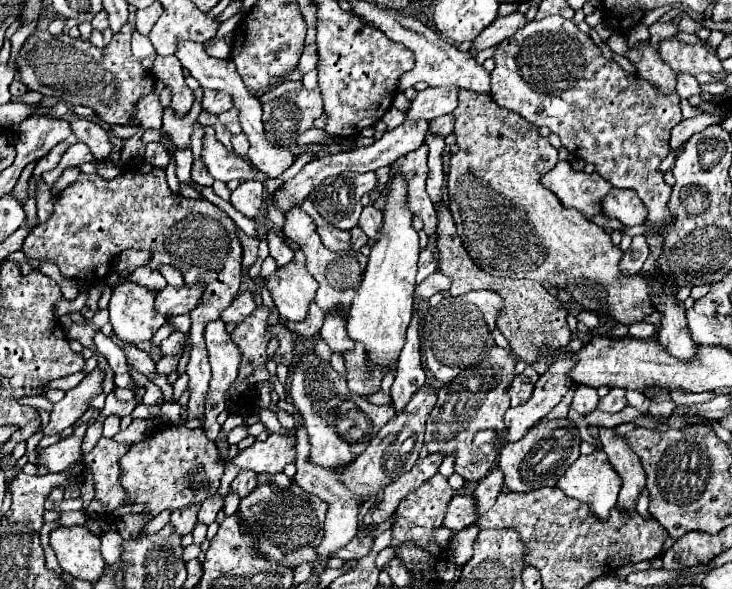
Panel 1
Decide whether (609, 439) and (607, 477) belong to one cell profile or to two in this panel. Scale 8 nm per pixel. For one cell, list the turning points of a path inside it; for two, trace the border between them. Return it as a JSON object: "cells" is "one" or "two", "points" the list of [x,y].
{"cells":"two","points":[[599,447],[608,456],[611,466],[616,469],[623,481],[620,494],[618,495],[617,506]]}

